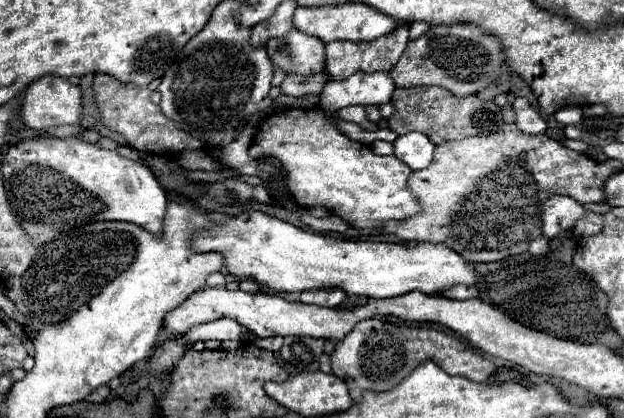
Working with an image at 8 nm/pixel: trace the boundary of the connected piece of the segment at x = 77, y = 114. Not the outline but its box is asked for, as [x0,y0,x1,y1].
[20,75,82,131]

